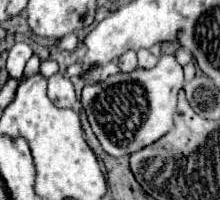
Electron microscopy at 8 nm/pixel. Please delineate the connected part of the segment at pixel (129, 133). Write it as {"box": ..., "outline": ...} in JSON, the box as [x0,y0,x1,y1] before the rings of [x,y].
{"box":[82,54,182,158],"outline":[[[172,54],[160,56],[160,62],[150,70],[138,68],[134,72],[120,72],[106,80],[86,84],[82,88],[82,110],[86,112],[90,128],[100,140],[104,152],[114,158],[130,156],[168,134],[174,128],[172,116],[182,84],[182,66]]]}

